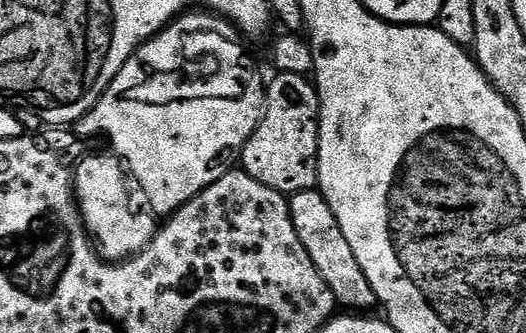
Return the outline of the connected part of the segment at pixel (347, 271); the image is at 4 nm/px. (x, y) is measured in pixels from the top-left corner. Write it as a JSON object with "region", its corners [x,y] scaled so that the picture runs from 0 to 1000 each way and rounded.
{"region":[[[603,568],[574,571],[568,583],[549,586],[548,604],[555,673],[570,709],[570,733],[578,733],[616,853],[624,853],[637,910],[665,937],[709,934],[703,928],[715,919],[715,898],[707,877],[707,853],[700,853],[700,829],[692,829],[692,805],[684,805],[684,781],[677,781],[669,733],[654,721],[654,697],[646,697],[643,664],[620,592]]]}

